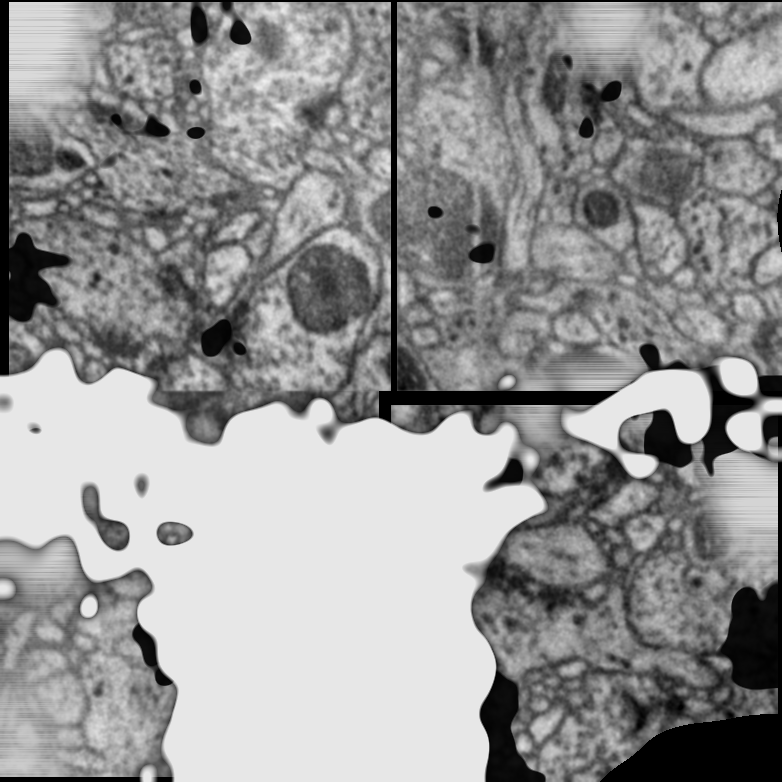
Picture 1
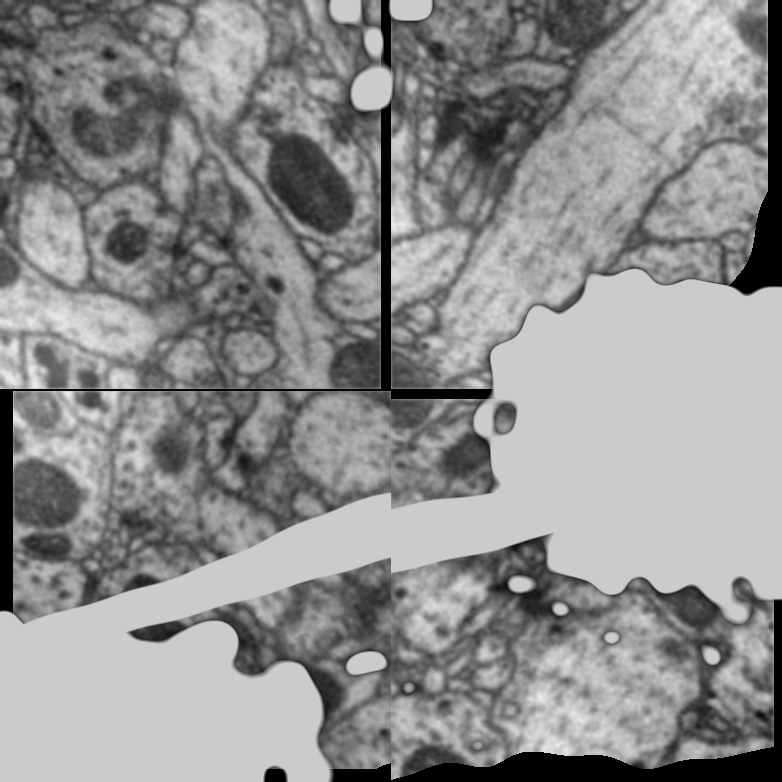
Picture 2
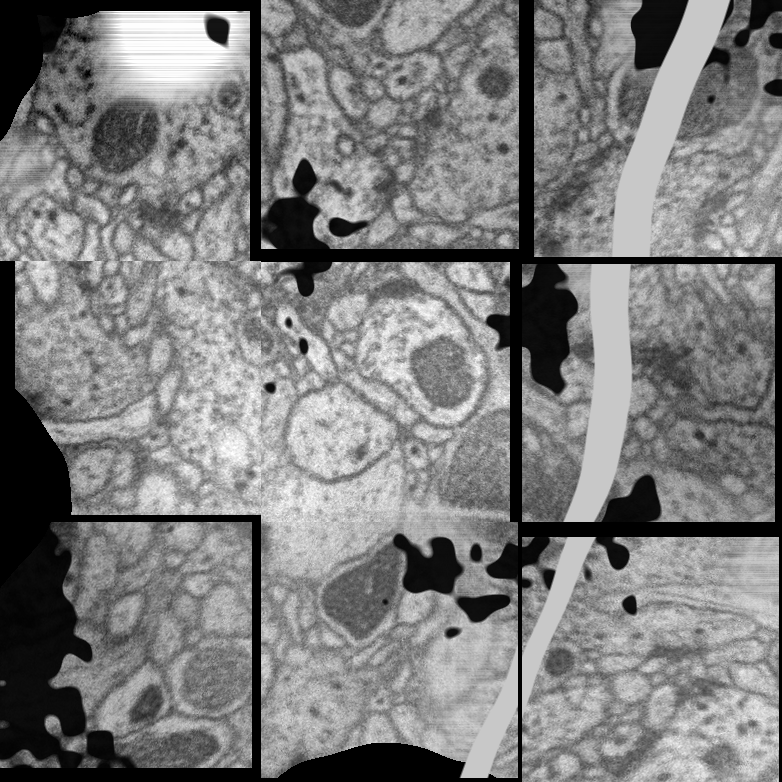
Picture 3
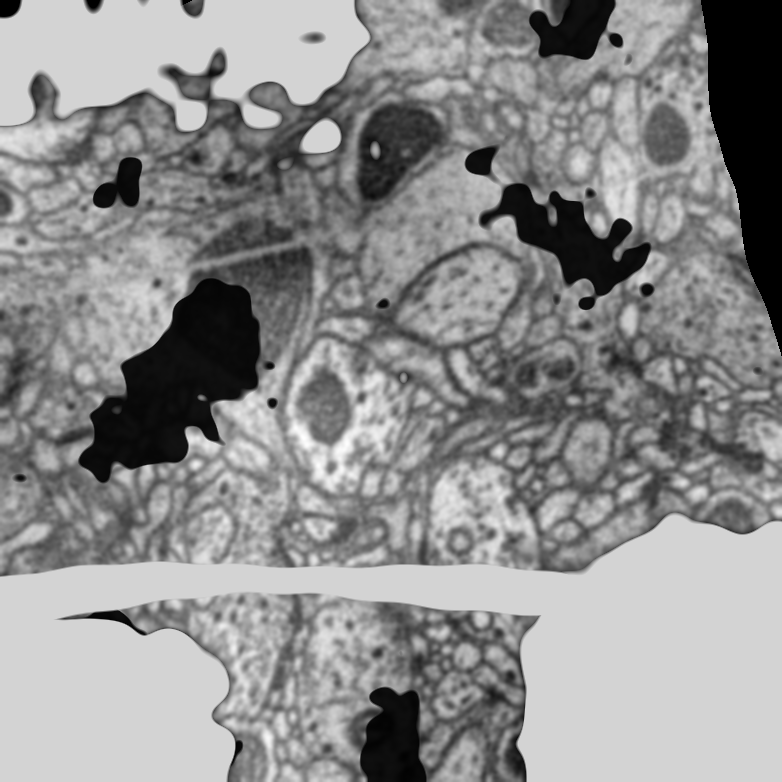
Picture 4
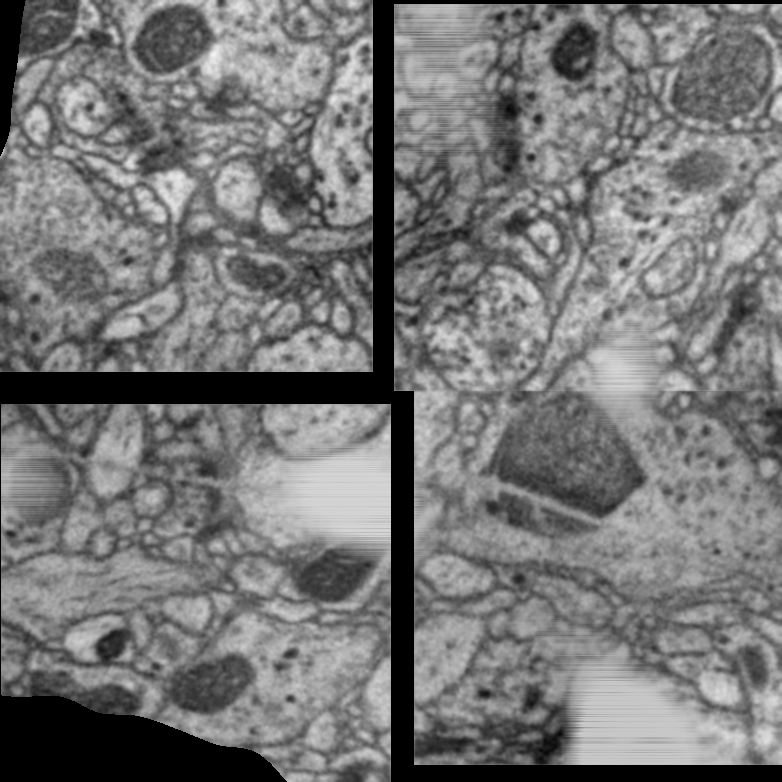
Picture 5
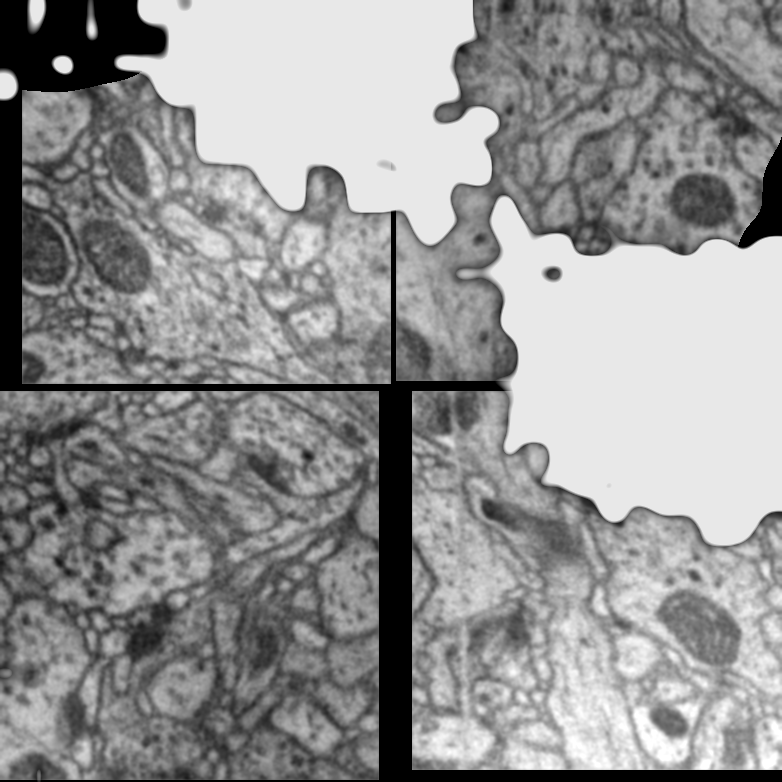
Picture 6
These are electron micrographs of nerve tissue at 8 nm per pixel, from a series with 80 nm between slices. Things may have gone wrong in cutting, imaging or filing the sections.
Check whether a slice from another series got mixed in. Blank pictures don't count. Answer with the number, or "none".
2

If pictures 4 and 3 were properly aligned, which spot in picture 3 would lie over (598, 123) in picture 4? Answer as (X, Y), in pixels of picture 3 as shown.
(138, 571)

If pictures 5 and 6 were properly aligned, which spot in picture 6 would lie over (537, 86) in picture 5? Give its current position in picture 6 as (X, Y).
(14, 411)

